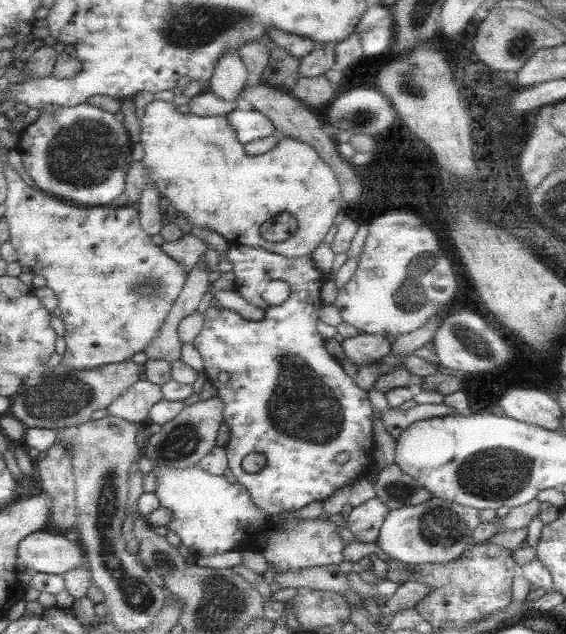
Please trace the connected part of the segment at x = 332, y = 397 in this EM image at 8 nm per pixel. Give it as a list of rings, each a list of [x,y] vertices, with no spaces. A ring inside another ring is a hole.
[[[235,245],[226,250],[225,257],[231,263],[233,290],[263,313],[259,320],[252,321],[241,318],[236,312],[210,306],[202,313],[201,330],[190,342],[201,355],[202,372],[215,386],[216,397],[223,405],[222,421],[229,430],[229,441],[224,446],[227,468],[263,514],[295,511],[311,502],[322,503],[335,490],[350,487],[375,469],[370,456],[374,443],[372,416],[375,410],[366,391],[343,373],[335,357],[327,352],[325,340],[315,329],[318,321],[316,312],[323,305],[319,290],[327,277],[313,266],[309,256],[287,258],[262,248]],[[270,280],[282,280],[290,288],[288,297],[279,306],[269,306],[260,297]],[[249,452],[265,457],[265,464],[256,474],[246,473],[240,465],[241,458]],[[341,452],[347,454],[347,460],[343,464],[335,463],[333,458]]]

